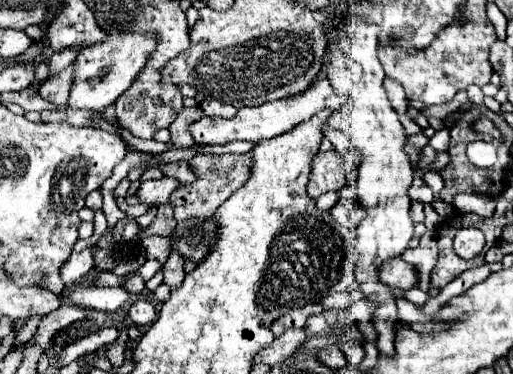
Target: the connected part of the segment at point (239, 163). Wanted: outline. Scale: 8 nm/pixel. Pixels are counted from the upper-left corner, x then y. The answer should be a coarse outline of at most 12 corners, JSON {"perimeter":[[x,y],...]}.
{"perimeter":[[194,155],[198,181],[172,193],[174,219],[204,221],[244,185],[248,155]]}

